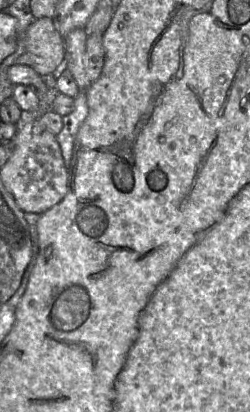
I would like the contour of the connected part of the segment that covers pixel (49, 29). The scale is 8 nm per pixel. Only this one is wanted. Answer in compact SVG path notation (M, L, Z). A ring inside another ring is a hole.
M52 18L32 21L26 30L25 49L38 57L32 68L39 76L55 75L57 81L65 63L65 47L64 38L55 28Z

